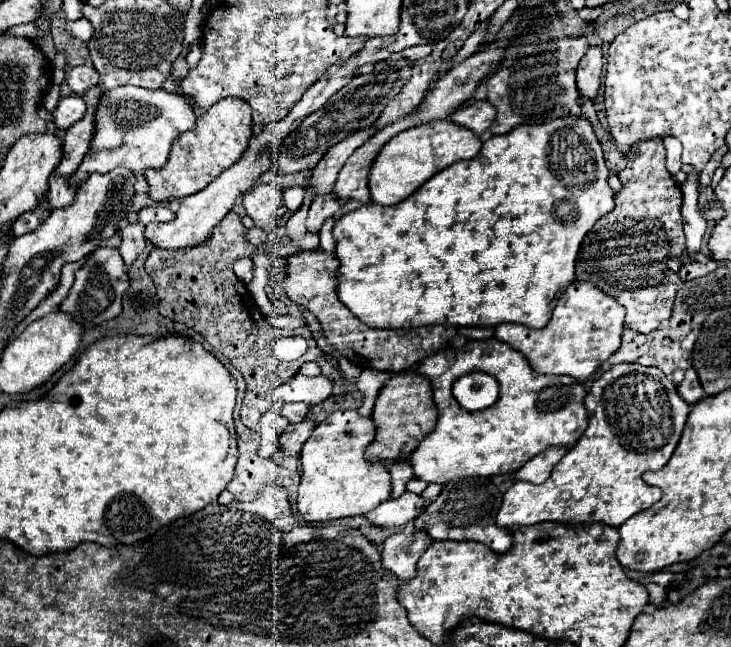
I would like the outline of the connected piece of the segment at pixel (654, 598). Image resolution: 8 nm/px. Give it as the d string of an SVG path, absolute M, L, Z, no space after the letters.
M646 584L646 590L648 590L648 594L650 594L650 604L652 606L662 606L664 604L664 600L666 600L666 590L662 588L662 586L658 586L658 584Z

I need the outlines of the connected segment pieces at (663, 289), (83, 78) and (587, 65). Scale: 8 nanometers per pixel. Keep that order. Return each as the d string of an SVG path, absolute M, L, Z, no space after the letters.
M662 138L634 144L626 158L626 168L618 172L622 190L614 196L614 210L594 224L580 246L576 280L592 282L618 300L626 308L626 328L650 334L670 318L674 296L684 284L678 274L684 252L682 190L664 166Z
M76 66L76 68L68 70L66 82L74 94L80 94L86 90L86 86L98 84L98 74L92 66Z
M598 46L590 48L582 60L578 62L578 70L576 70L576 82L578 82L578 90L582 96L586 98L594 98L598 94L600 88L600 74L602 74L602 50Z

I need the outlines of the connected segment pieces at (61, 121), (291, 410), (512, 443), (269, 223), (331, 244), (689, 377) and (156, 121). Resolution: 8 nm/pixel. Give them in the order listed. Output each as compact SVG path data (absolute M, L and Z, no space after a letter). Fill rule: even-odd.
M68 96L68 98L60 98L56 114L54 114L54 122L58 128L70 128L74 122L78 122L86 112L86 104L80 96Z
M292 402L292 404L284 404L284 406L282 406L282 414L284 414L292 424L300 422L308 412L310 412L310 406L304 406L302 402Z
M494 338L470 340L464 348L442 350L432 356L426 356L418 366L418 372L432 380L434 402L438 408L436 428L430 434L426 434L426 438L416 446L416 450L410 456L410 464L416 478L424 482L446 484L460 476L492 476L502 472L516 472L530 458L534 458L548 446L568 446L568 448L574 446L588 426L588 412L584 408L586 390L582 384L578 384L570 376L546 376L534 372L522 354L518 354L516 350L512 350L512 346L506 346L504 342ZM470 372L486 372L498 380L500 394L490 408L468 412L452 396L452 384L460 376Z
M260 184L244 194L244 208L256 226L266 232L274 232L274 212L282 204L282 188L276 184Z
M328 218L320 230L320 250L322 252L334 252L334 248L336 248L336 240L332 238L334 236L332 228L334 228L334 220Z
M688 368L688 370L686 370L686 378L684 378L684 382L678 386L678 394L680 394L688 404L694 404L694 402L698 402L700 398L706 396L694 368Z
M120 86L116 90L106 90L96 110L92 148L84 156L82 166L72 174L70 182L80 184L92 172L104 174L116 166L128 166L136 174L144 172L146 168L162 168L178 134L192 130L194 122L196 114L192 106L176 92L170 94L164 88L146 90L140 86Z

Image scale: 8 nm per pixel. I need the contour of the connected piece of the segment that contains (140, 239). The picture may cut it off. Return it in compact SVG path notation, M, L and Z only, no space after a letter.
M124 224L120 230L120 236L122 236L122 244L118 250L124 258L124 264L130 268L134 264L134 260L138 258L138 254L146 246L144 224Z

